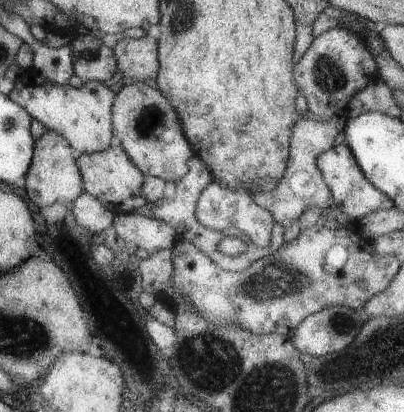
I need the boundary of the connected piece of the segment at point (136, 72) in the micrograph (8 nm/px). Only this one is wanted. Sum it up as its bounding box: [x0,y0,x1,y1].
[112,36,158,83]

